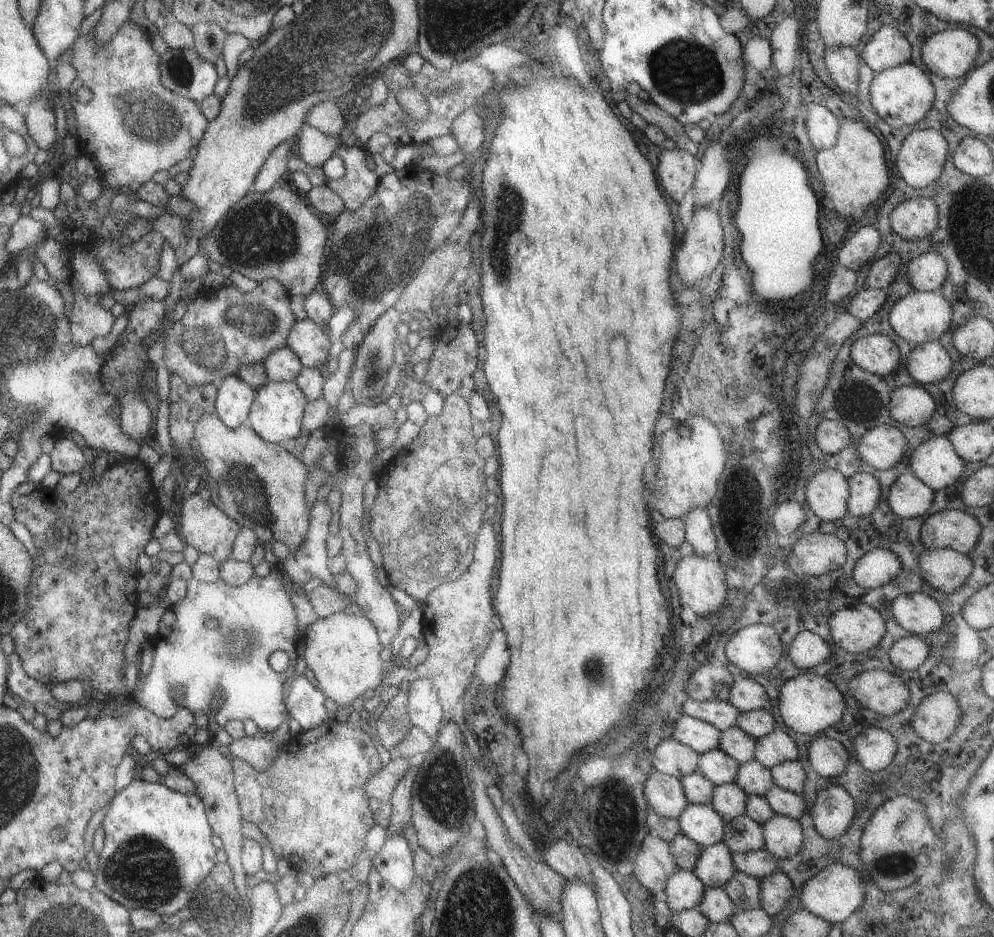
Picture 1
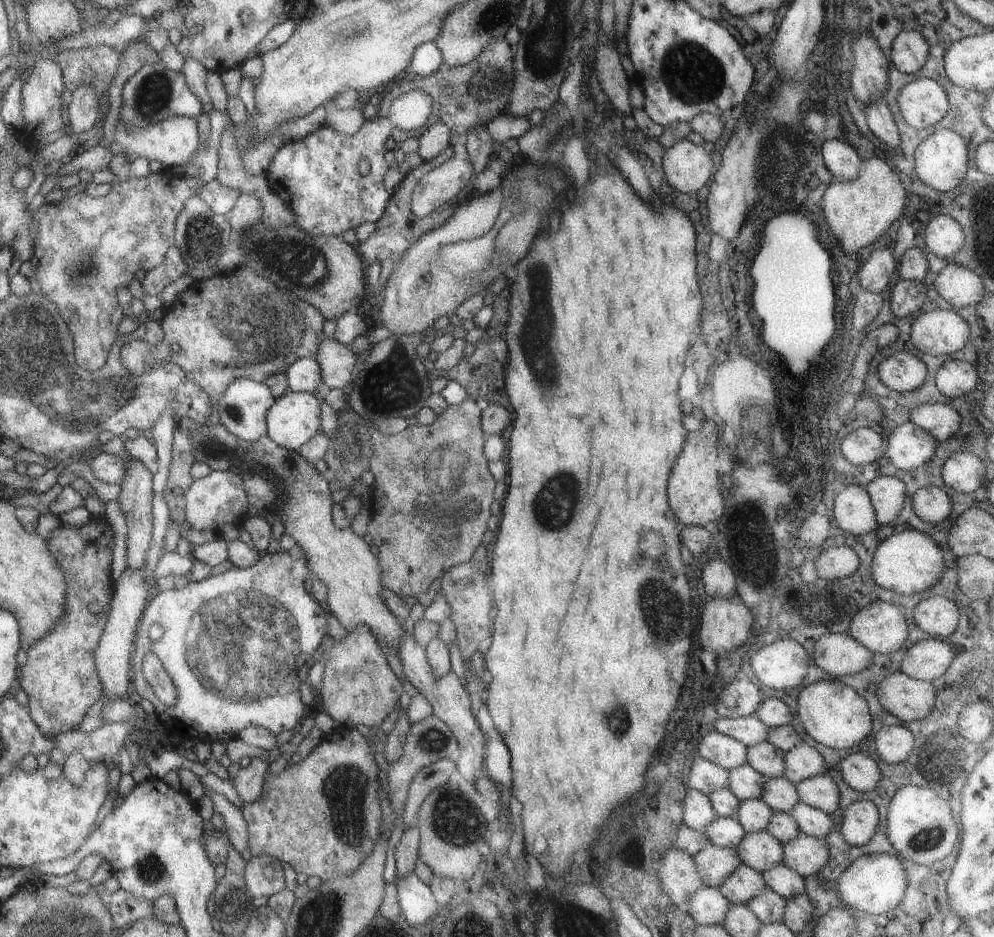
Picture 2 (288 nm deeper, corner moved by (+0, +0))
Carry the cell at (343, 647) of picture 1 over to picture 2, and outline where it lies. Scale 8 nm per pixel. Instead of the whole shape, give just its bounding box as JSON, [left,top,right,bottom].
[317,624,405,730]

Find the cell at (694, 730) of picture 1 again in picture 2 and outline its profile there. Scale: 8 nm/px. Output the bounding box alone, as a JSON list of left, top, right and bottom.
[697,730,747,772]

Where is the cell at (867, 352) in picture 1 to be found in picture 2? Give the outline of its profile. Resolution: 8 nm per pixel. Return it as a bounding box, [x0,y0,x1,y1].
[877,352,927,392]

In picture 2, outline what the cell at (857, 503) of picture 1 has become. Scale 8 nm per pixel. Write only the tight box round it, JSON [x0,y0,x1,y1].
[865,476,907,526]

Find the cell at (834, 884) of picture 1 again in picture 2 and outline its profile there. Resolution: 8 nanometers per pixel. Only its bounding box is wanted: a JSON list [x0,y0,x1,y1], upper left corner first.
[837,854,909,914]

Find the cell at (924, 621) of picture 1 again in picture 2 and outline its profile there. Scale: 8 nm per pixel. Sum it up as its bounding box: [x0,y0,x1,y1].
[911,596,959,640]

